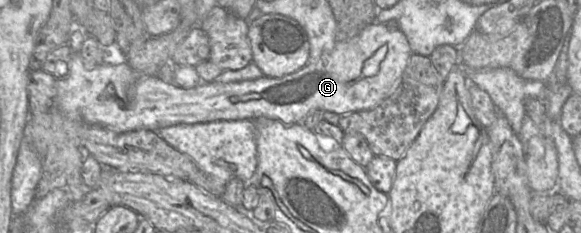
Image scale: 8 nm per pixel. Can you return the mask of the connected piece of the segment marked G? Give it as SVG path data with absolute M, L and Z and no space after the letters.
M374 22L357 36L336 42L334 47L317 61L307 63L300 70L283 77L262 76L254 80L230 83L201 82L192 88L182 88L158 76L137 72L127 63L118 65L101 63L93 69L86 69L80 54L74 52L69 62L68 76L56 81L54 107L48 112L29 117L26 138L30 138L43 162L43 177L36 190L35 199L43 197L56 188L65 190L72 201L81 200L89 192L90 189L83 183L80 174L84 151L76 136L78 121L98 124L117 132L128 132L137 129L158 131L178 124L259 118L278 120L285 125L292 125L299 123L310 112L317 109L344 116L352 112L372 109L388 98L400 84L411 55L408 40L399 28L389 29L384 23Z

